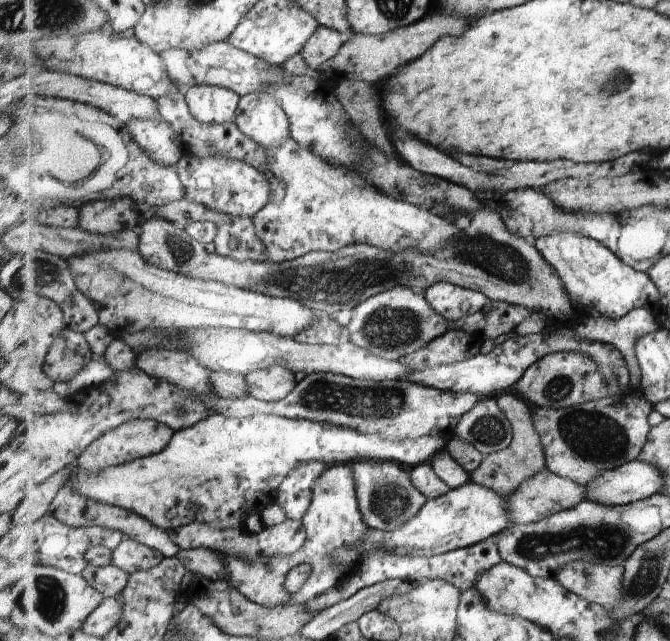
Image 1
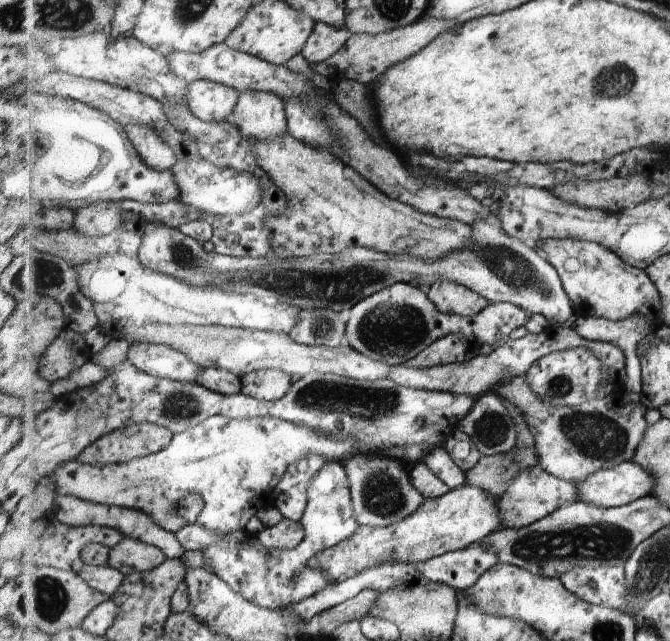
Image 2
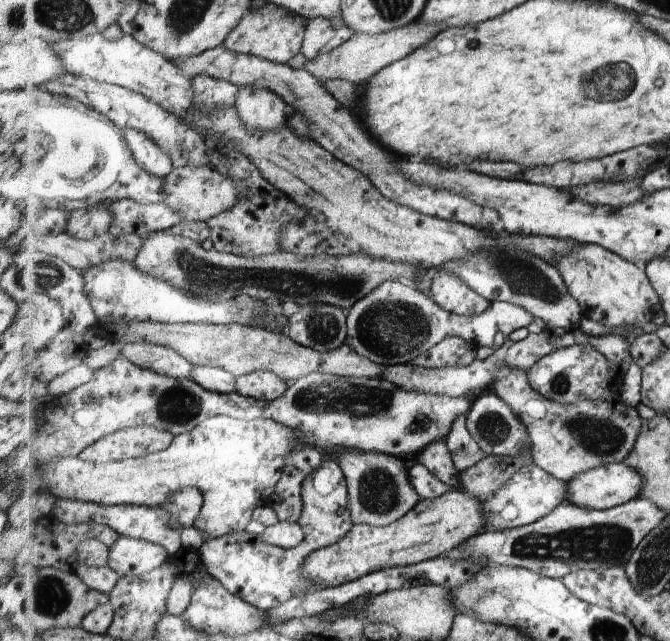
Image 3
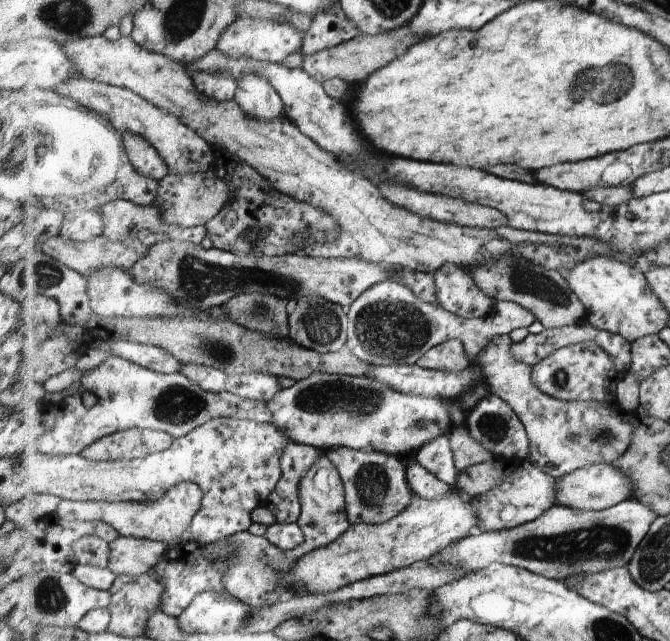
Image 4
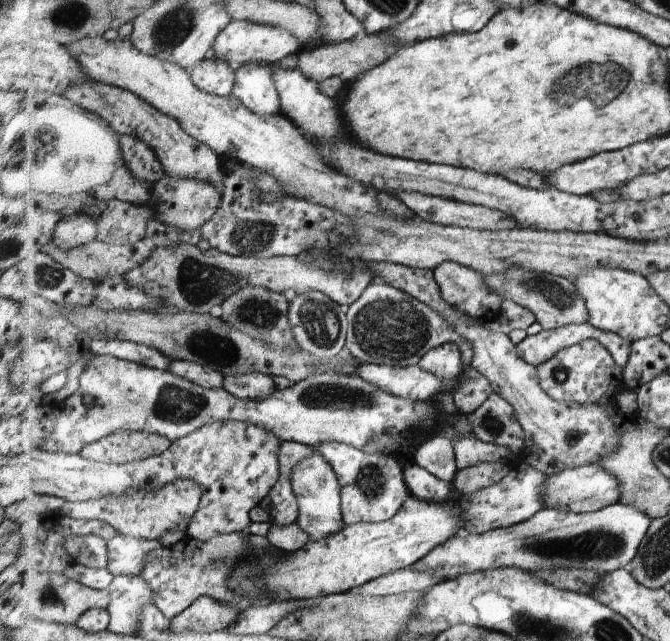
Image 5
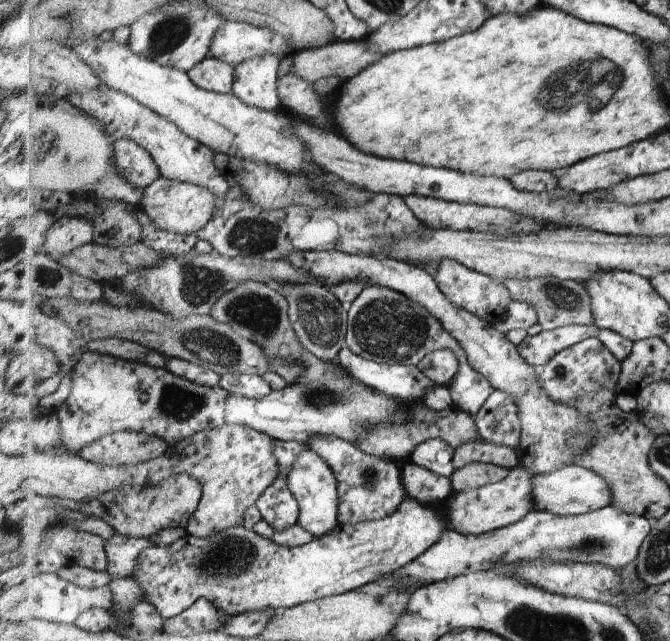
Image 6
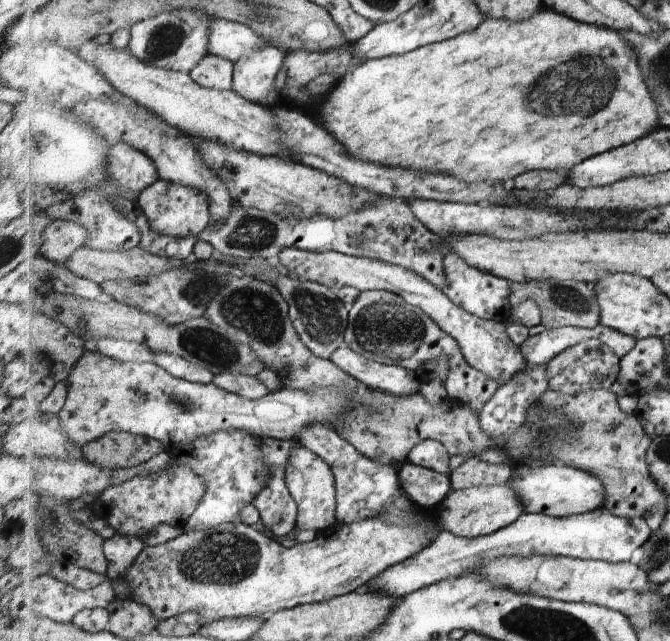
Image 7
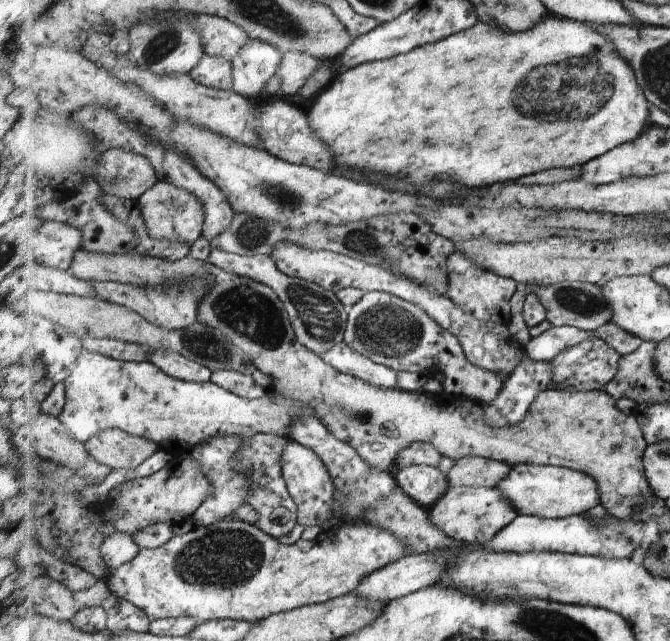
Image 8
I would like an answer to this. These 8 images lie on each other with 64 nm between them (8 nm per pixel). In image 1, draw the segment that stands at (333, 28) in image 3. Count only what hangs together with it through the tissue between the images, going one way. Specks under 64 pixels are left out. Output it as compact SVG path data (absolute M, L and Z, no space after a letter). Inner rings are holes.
M320 25L300 53L305 66L318 71L325 62L333 59L339 53L347 39L341 32Z

